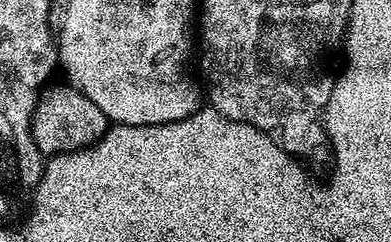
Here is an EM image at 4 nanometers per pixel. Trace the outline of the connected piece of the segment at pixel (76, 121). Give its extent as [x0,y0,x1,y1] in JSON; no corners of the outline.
[30,83,108,155]

